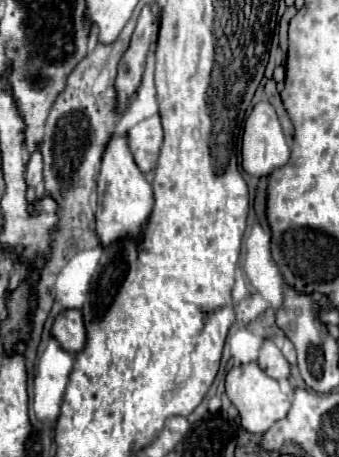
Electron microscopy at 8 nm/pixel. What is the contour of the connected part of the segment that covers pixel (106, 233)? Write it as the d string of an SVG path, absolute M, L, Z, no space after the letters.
M113 139L107 145L103 163L101 163L101 173L97 179L97 237L101 247L109 247L109 243L117 239L141 239L141 231L145 229L145 223L151 215L153 209L153 191L151 185L147 183L145 175L139 171L139 167L133 161L133 155L129 151L127 139Z

